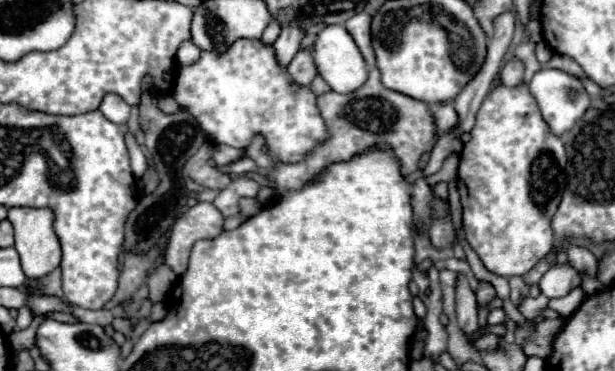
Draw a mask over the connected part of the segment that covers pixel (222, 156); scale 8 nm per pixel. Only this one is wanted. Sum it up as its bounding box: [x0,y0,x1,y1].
[213,144,243,166]

